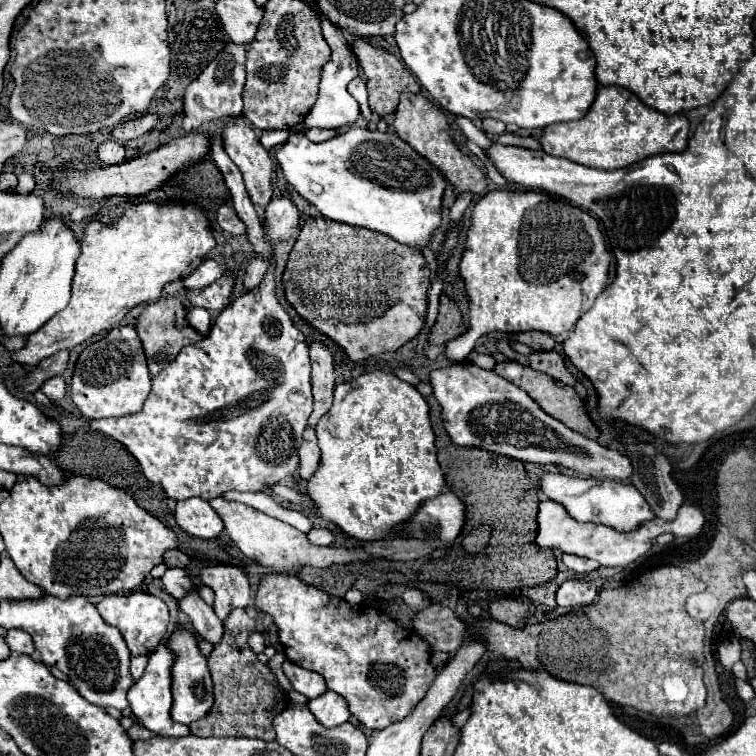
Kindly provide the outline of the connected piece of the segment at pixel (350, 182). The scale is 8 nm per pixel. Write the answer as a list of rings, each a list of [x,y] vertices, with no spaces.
[[[348,128],[320,144],[290,132],[276,160],[288,184],[334,222],[386,234],[420,252],[430,248],[430,238],[442,226],[442,196],[448,180],[394,132]]]

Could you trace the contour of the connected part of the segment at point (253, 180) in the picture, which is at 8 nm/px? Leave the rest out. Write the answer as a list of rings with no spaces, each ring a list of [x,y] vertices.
[[[242,116],[232,118],[232,122],[226,126],[226,130],[224,130],[224,150],[230,156],[230,160],[240,168],[252,204],[264,210],[268,206],[268,202],[272,200],[272,194],[274,194],[274,188],[272,188],[272,184],[274,184],[274,164],[272,164],[270,152],[262,148],[254,130],[248,124],[244,124]]]

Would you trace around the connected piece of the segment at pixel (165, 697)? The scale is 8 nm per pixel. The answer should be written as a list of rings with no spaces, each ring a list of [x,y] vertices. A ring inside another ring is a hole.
[[[160,644],[152,654],[150,654],[150,662],[142,674],[142,678],[130,688],[128,692],[128,702],[130,702],[130,710],[132,716],[144,726],[148,728],[152,734],[160,734],[160,736],[186,736],[190,730],[188,726],[176,724],[170,718],[170,706],[172,706],[172,694],[170,694],[170,668],[172,668],[172,654],[168,650],[166,644]]]

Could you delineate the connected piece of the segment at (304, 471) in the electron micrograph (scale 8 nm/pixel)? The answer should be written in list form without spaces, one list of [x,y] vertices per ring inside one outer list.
[[[306,426],[304,430],[304,440],[300,444],[300,478],[308,480],[314,470],[318,468],[318,458],[320,458],[320,448],[318,448],[318,440],[316,440],[316,432],[312,426]]]

